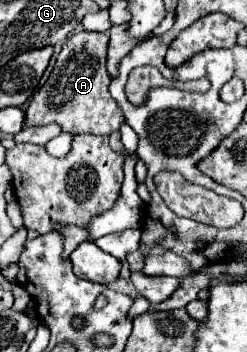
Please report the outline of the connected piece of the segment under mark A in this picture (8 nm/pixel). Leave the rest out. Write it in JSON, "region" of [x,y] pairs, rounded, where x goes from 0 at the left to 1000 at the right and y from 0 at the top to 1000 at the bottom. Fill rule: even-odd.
{"region":[[[312,91],[279,102],[279,114],[255,125],[247,153],[231,159],[198,227],[134,273],[117,307],[101,313],[101,358],[182,358],[231,347],[255,375],[385,386],[441,386],[449,375],[482,369],[506,335],[474,290],[441,267],[449,222],[425,193],[433,131],[441,102],[425,91]]]}

